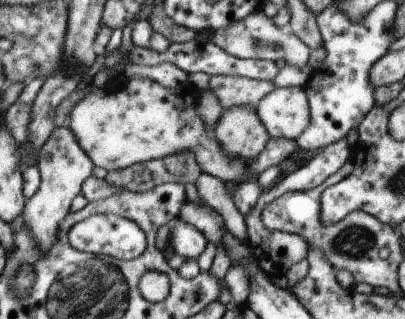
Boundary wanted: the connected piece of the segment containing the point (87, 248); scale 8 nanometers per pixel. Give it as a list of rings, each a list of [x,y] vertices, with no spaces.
[[[90,215],[71,226],[69,242],[72,248],[91,255],[109,256],[113,259],[127,261],[135,259],[145,246],[143,231],[127,218],[116,215]]]

